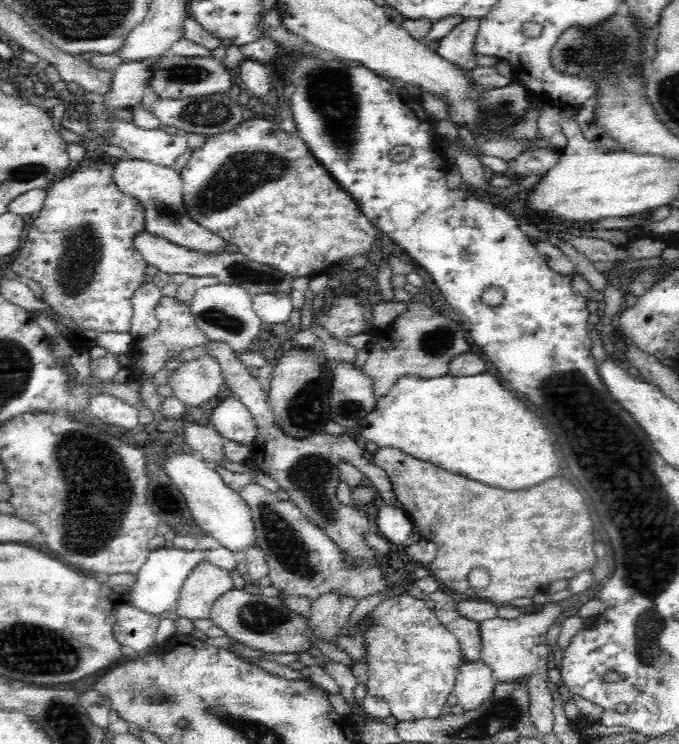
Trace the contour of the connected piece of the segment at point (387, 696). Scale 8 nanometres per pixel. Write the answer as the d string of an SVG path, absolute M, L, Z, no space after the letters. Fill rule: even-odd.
M408 594L398 595L382 602L372 611L372 613L375 615L376 619L379 619L379 628L371 630L370 649L367 650L365 656L367 664L369 665L367 670L367 694L379 696L382 700L385 700L389 704L390 714L399 722L416 721L424 718L437 718L436 716L442 714L442 707L446 704L446 696L448 696L448 692L454 690L456 668L458 668L458 664L462 661L462 659L460 659L461 650L458 646L456 637L444 628L444 625L439 621L436 613L432 609L428 609L424 605L423 600L409 596Z

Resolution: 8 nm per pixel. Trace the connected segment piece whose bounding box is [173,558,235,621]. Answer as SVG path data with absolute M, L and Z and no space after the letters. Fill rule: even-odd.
M202 558L190 571L173 608L180 617L192 621L208 618L208 610L214 601L235 589L232 574L212 564L207 558Z

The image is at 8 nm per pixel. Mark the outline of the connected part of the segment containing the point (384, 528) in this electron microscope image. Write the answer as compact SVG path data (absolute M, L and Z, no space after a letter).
M383 503L376 523L379 532L383 534L383 538L387 539L388 542L394 542L396 545L406 543L406 539L414 526L412 519L404 510L395 510Z

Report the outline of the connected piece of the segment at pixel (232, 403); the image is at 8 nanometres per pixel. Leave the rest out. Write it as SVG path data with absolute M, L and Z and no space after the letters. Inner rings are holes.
M231 392L220 399L210 419L223 438L243 446L251 446L255 442L258 425L247 406Z

